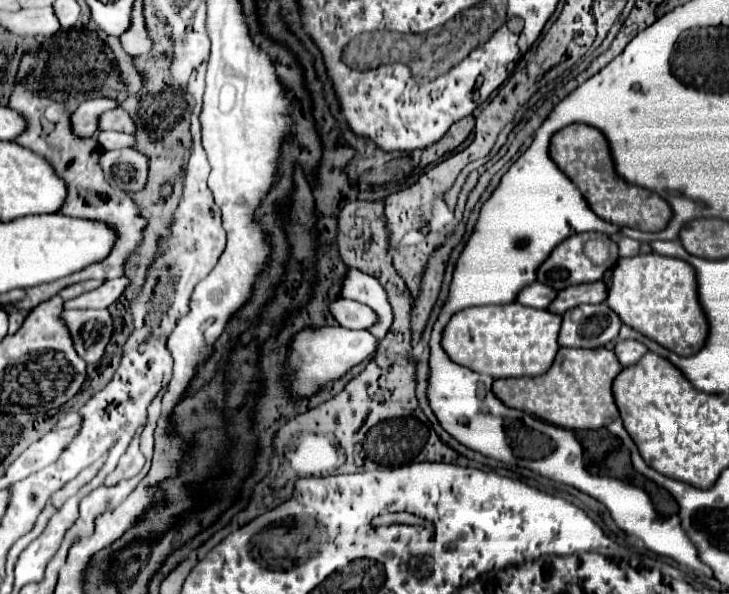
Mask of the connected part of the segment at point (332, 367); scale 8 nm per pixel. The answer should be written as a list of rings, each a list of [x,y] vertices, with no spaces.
[[[323,326],[323,328],[317,328],[317,330],[299,332],[295,336],[295,340],[291,342],[291,356],[289,356],[289,362],[287,362],[287,366],[291,370],[295,370],[295,380],[293,380],[293,386],[291,386],[293,396],[317,392],[325,382],[343,376],[351,366],[373,356],[377,352],[377,348],[379,348],[379,338],[375,338],[367,330]]]

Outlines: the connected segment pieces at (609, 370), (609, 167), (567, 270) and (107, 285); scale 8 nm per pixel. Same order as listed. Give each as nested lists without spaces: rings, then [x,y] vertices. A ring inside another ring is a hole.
[[[561,348],[549,372],[535,378],[505,378],[493,382],[493,392],[509,408],[535,414],[567,430],[597,430],[619,418],[613,400],[613,380],[623,370],[615,352],[609,348]]]
[[[571,124],[559,130],[551,140],[551,156],[555,164],[581,188],[585,200],[593,208],[593,212],[617,226],[639,228],[643,232],[661,232],[671,216],[671,206],[655,192],[649,192],[641,186],[625,182],[617,172],[611,158],[611,148],[601,130],[589,124]]]
[[[597,232],[575,234],[575,236],[569,236],[567,240],[563,240],[563,242],[555,248],[555,252],[545,260],[545,264],[541,264],[541,268],[539,268],[539,272],[537,272],[537,280],[543,282],[543,284],[553,286],[555,290],[563,290],[563,288],[573,286],[573,284],[583,284],[583,282],[595,282],[595,280],[601,280],[603,274],[605,274],[613,264],[617,264],[617,260],[619,260],[619,248],[617,248],[617,244],[615,244],[609,236],[597,234]],[[591,238],[601,238],[603,242],[609,244],[609,260],[607,260],[605,264],[601,264],[601,266],[595,264],[595,262],[583,252],[585,242],[591,240]]]
[[[115,278],[115,280],[107,280],[103,282],[101,288],[93,290],[93,292],[85,292],[73,300],[65,302],[65,308],[109,308],[113,302],[117,302],[121,298],[121,294],[125,292],[125,288],[129,286],[129,278]]]

